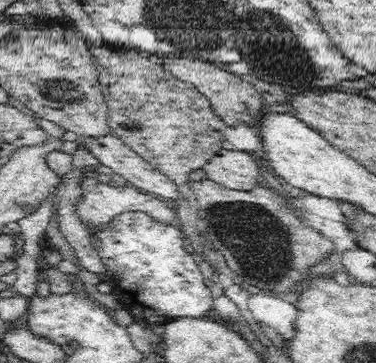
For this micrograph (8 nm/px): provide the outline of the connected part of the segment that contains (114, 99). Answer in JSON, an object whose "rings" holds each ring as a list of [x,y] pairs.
{"rings":[[[101,44],[96,47],[90,46],[93,53],[95,68],[99,74],[99,84],[105,99],[105,104],[109,109],[109,127],[116,133],[129,148],[132,148],[144,161],[148,162],[153,168],[164,172],[176,185],[179,193],[177,208],[175,208],[176,223],[184,233],[184,237],[190,239],[194,252],[202,255],[202,227],[204,221],[198,221],[199,211],[197,197],[190,184],[188,175],[195,169],[204,167],[214,155],[222,149],[222,142],[225,140],[222,131],[225,130],[224,123],[217,117],[212,110],[212,106],[206,98],[196,89],[194,84],[178,79],[173,73],[168,73],[162,69],[162,65],[156,65],[154,55],[146,55],[134,49],[124,49],[118,51],[114,47],[106,47]]]}

